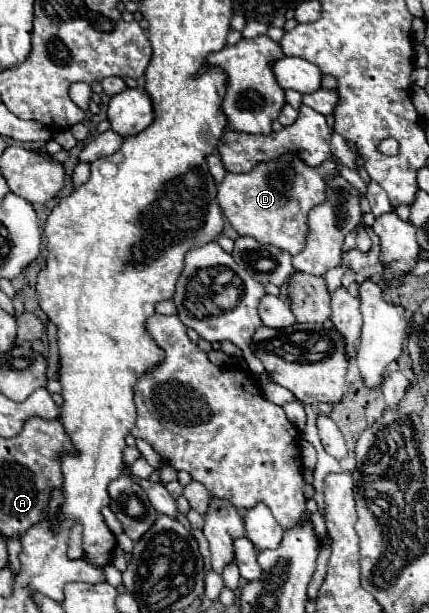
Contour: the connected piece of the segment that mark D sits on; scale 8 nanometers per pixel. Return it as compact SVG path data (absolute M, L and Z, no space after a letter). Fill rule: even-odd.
M283 155L279 157L279 163L259 163L249 173L227 173L217 187L217 201L239 235L249 235L295 255L305 245L307 211L325 201L325 177L335 171L337 167L331 159L311 169L295 155Z

